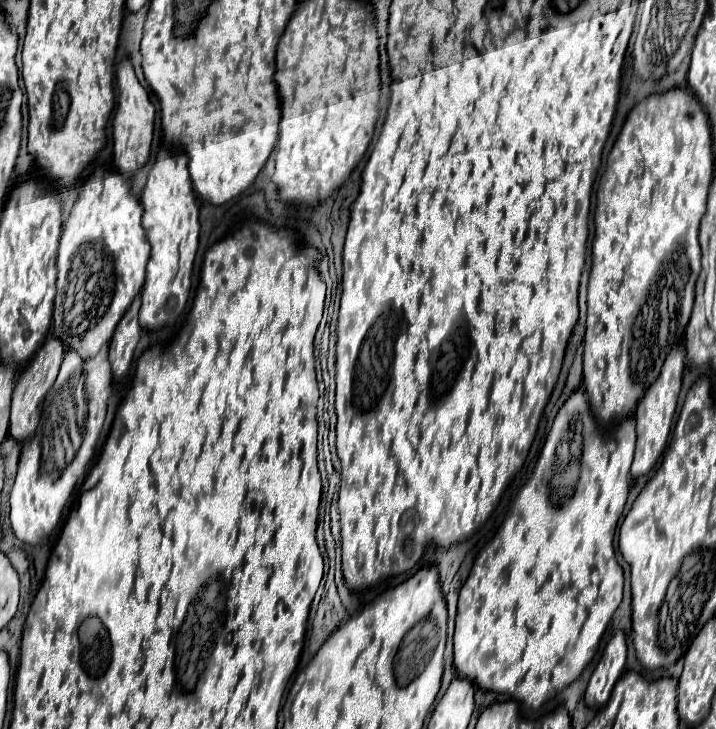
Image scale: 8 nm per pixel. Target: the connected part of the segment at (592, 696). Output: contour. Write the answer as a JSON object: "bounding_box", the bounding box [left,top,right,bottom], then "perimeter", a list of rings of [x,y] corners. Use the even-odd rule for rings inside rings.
{"bounding_box":[585,632,627,706],"perimeter":[[[617,632],[609,640],[609,644],[607,644],[591,680],[589,680],[589,686],[585,692],[585,704],[587,706],[605,706],[607,704],[615,682],[623,674],[625,660],[627,660],[625,634]]]}

